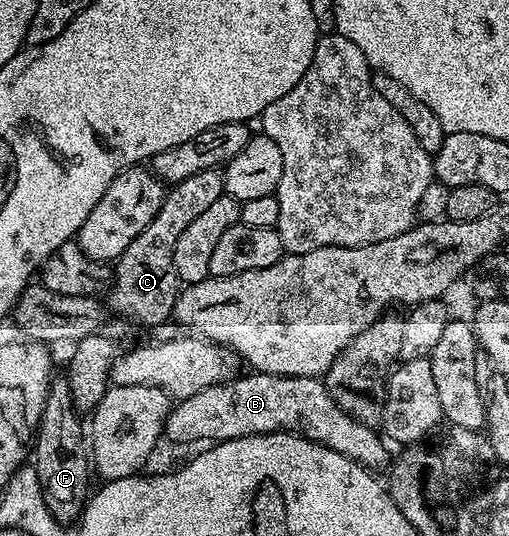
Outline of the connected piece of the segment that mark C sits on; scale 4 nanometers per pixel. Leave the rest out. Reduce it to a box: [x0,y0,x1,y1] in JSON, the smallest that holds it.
[108,168,224,325]

